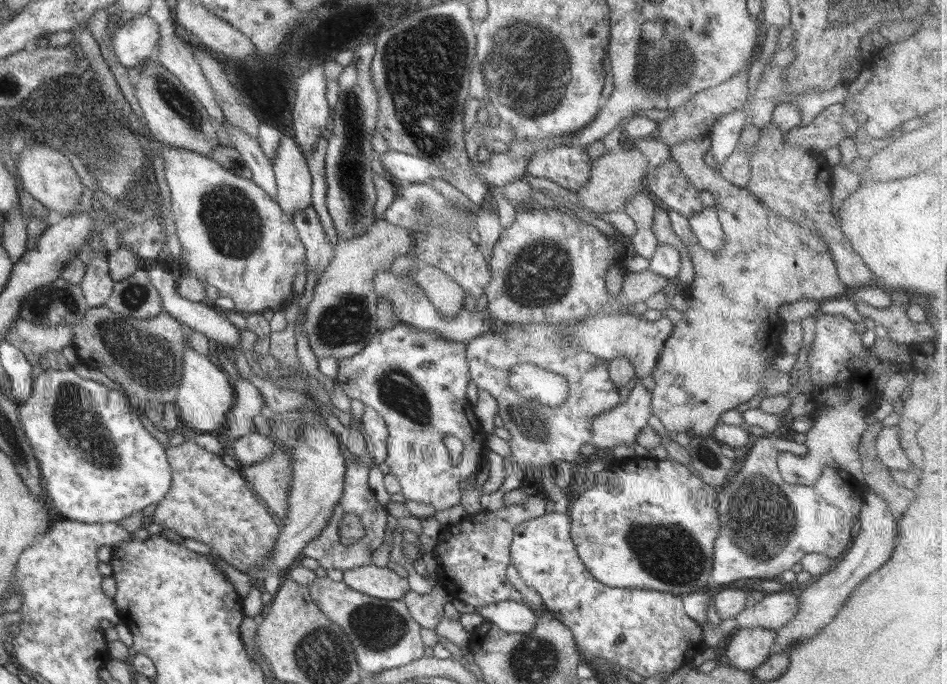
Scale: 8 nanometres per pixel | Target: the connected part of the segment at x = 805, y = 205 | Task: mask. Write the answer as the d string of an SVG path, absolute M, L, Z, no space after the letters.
M767 125L757 130L755 146L749 146L743 150L747 156L747 171L750 174L749 183L745 187L754 193L756 198L767 206L767 209L773 210L774 214L791 218L791 221L798 222L800 226L809 226L810 230L820 233L826 246L828 246L829 255L832 256L832 260L836 264L836 274L846 288L860 289L872 286L875 284L874 274L862 262L862 258L854 252L848 237L840 228L840 223L832 214L833 166L820 152L810 148L801 148L795 144L787 144L784 137L785 131L775 126Z

